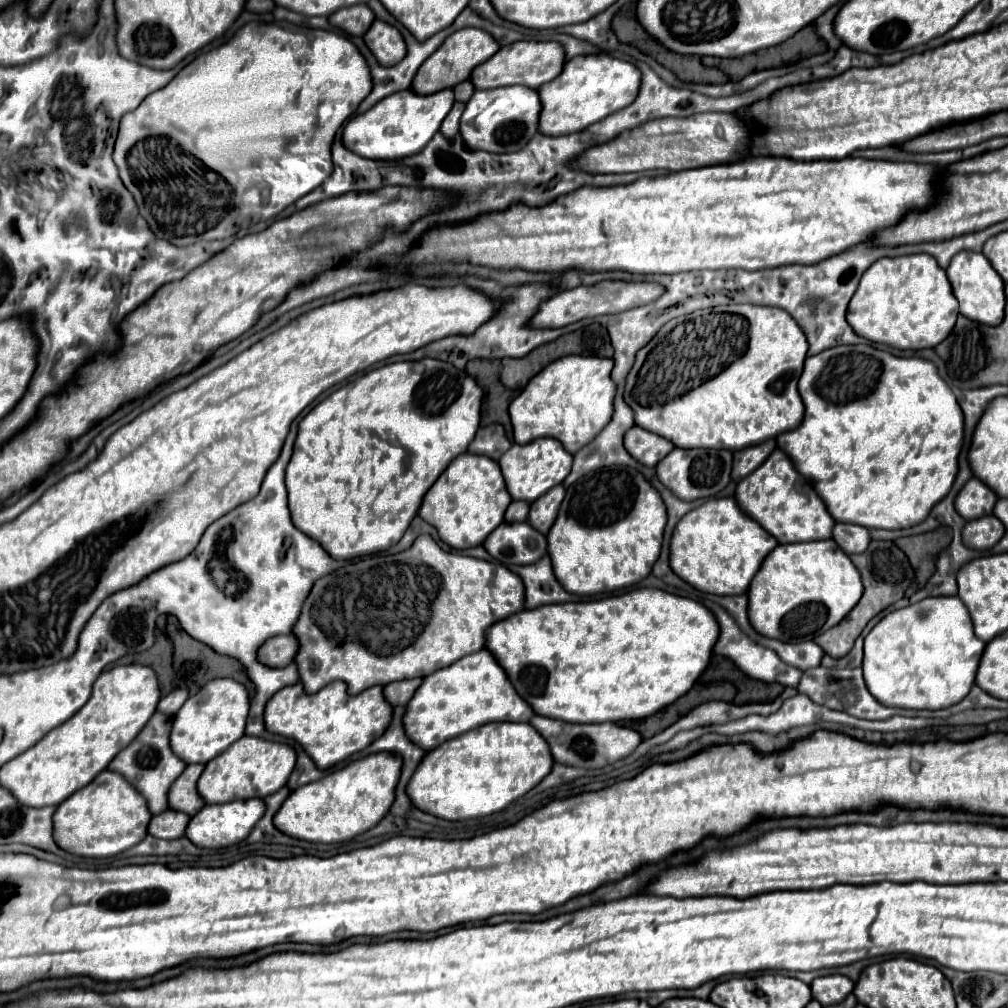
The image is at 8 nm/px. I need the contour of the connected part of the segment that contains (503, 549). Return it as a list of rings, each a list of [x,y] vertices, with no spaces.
[[[501,523],[483,547],[503,565],[529,565],[547,553],[547,539],[525,523]]]

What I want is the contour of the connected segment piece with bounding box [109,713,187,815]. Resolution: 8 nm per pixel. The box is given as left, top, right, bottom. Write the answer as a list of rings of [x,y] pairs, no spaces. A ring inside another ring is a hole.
[[[155,713],[151,717],[151,721],[145,725],[145,729],[139,733],[139,737],[135,737],[135,741],[127,749],[123,749],[109,765],[111,771],[121,773],[127,781],[131,781],[131,785],[135,785],[135,789],[139,789],[139,793],[147,799],[147,805],[153,815],[169,809],[167,793],[169,793],[171,785],[175,783],[175,779],[187,767],[187,763],[183,759],[179,759],[171,749],[171,739],[169,739],[171,725],[173,725],[171,715]]]

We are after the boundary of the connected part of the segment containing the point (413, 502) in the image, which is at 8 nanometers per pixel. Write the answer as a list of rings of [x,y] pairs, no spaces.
[[[435,359],[393,363],[393,365],[375,369],[371,373],[367,373],[365,377],[359,377],[353,383],[349,383],[349,385],[341,387],[339,391],[331,393],[317,407],[313,407],[303,417],[303,421],[299,423],[299,435],[295,439],[293,457],[289,461],[287,477],[285,477],[287,491],[289,491],[289,511],[291,511],[293,525],[299,531],[307,533],[311,539],[319,541],[333,559],[365,557],[365,555],[373,555],[373,553],[379,553],[379,551],[387,551],[389,547],[397,545],[399,539],[403,537],[403,533],[407,531],[409,523],[417,517],[425,493],[431,489],[431,485],[437,481],[437,477],[447,469],[447,465],[455,457],[465,453],[469,443],[473,441],[473,437],[479,429],[481,403],[483,403],[483,389],[477,385],[477,381],[471,375],[463,375],[463,379],[461,379],[461,371],[455,369],[455,365],[451,365],[447,361],[435,361]]]

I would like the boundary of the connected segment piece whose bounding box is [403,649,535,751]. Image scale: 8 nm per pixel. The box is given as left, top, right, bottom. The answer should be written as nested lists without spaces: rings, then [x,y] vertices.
[[[483,649],[483,651],[471,653],[469,657],[463,657],[463,659],[455,661],[447,669],[439,669],[439,671],[431,673],[429,677],[425,677],[423,685],[415,691],[413,699],[407,705],[403,725],[405,725],[407,737],[415,745],[419,745],[421,749],[431,751],[431,749],[439,747],[443,741],[455,739],[455,737],[459,737],[459,733],[467,733],[467,731],[477,729],[477,727],[481,727],[485,723],[491,723],[491,721],[529,721],[533,715],[535,715],[535,711],[531,709],[531,705],[527,705],[515,693],[507,673],[501,669],[497,659],[487,649]]]

